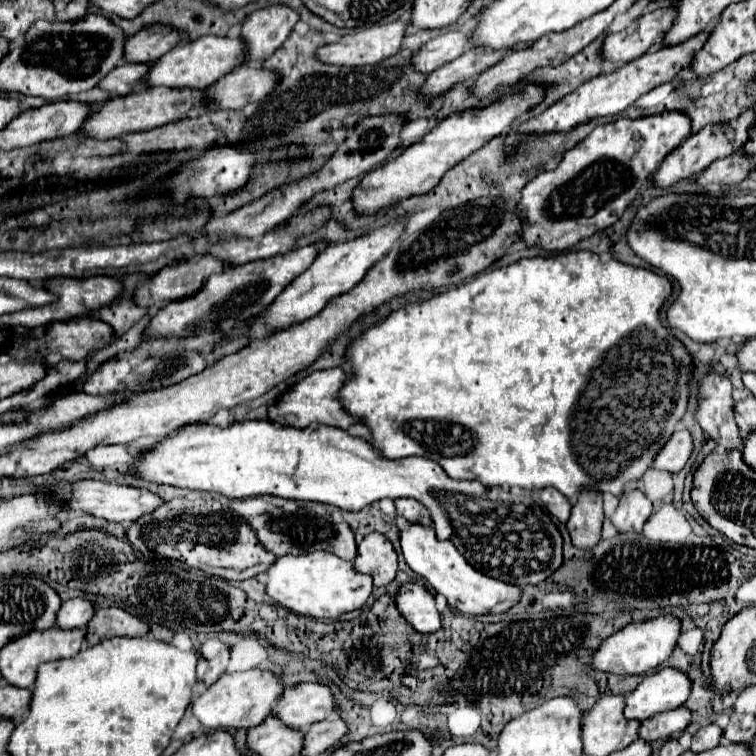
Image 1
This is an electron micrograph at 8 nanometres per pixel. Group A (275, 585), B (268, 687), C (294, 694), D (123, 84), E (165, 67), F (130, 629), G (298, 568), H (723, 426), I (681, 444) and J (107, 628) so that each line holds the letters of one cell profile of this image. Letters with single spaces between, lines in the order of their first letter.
A G
B
C
D
E
F J
H
I

